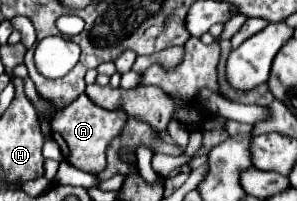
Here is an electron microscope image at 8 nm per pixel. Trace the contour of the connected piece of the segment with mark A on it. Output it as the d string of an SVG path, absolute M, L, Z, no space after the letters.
M81 94L73 104L69 104L65 110L59 110L51 118L51 136L61 146L63 158L85 172L99 172L105 166L107 146L111 144L111 138L119 136L119 130L123 130L127 122L127 114L119 114L113 110L103 110L97 104L91 104L91 100Z

